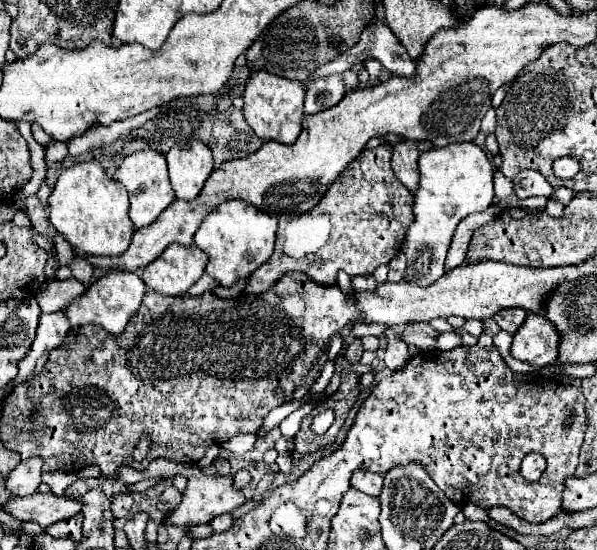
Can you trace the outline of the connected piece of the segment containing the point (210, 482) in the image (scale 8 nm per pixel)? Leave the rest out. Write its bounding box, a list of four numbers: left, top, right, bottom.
[140,460,246,526]

